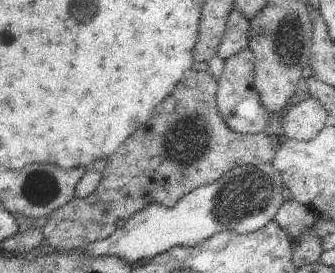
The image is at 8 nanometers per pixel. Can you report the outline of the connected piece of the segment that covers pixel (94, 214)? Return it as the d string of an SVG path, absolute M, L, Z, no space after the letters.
M186 70L182 79L176 84L172 95L158 104L146 123L109 157L101 172L102 181L96 191L85 198L74 196L66 205L54 210L47 217L48 222L41 229L44 244L49 245L56 252L71 253L82 250L96 240L110 237L119 228L118 221L123 226L135 213L142 211L150 204L171 208L181 197L188 195L197 187L218 181L235 167L272 164L276 148L274 139L268 131L257 134L239 134L224 123L215 102L217 84L209 70Z

